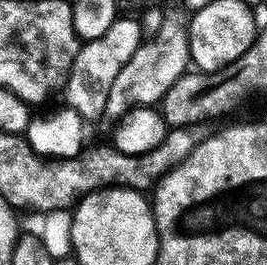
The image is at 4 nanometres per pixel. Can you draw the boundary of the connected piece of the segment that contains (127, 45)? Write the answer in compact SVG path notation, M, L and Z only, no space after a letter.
M125 17L117 18L111 29L103 33L103 37L84 40L77 48L71 73L63 84L64 102L67 106L77 111L85 121L102 118L105 115L107 93L111 93L111 85L115 82L115 77L119 77L119 69L123 69L123 65L131 61L135 49L142 42L140 22L136 18L125 19Z

